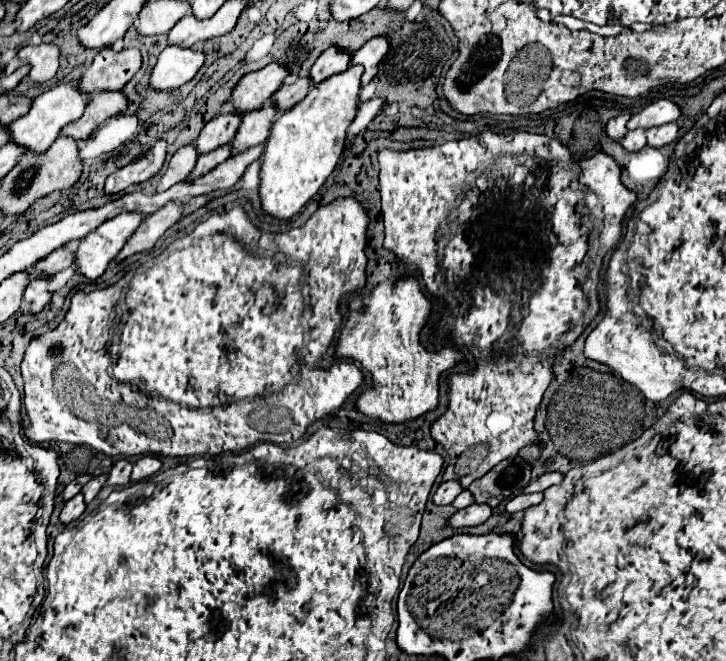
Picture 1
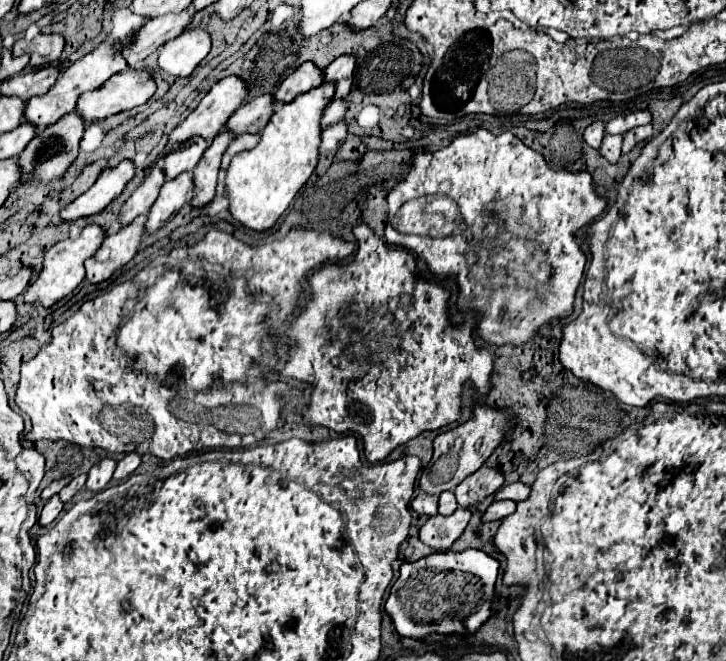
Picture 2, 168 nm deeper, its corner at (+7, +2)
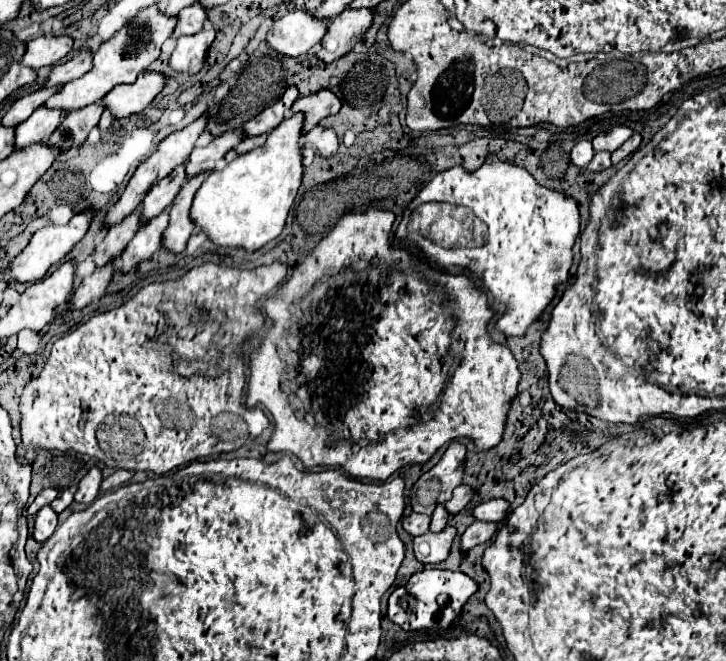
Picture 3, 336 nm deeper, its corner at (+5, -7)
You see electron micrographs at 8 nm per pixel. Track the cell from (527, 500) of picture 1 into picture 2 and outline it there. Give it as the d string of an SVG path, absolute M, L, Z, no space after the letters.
M493 502L481 516L483 522L493 522L493 520L503 520L515 510L515 502Z

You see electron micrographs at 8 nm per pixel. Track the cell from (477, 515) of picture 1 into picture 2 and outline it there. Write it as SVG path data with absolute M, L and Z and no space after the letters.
M457 508L451 516L431 516L419 530L419 540L435 552L447 552L453 542L463 534L471 512Z

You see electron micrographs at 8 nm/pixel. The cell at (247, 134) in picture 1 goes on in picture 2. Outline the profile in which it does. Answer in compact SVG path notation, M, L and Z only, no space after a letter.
M219 132L213 140L213 144L205 150L199 164L193 168L193 196L191 196L191 208L203 208L209 204L215 196L217 188L217 174L221 166L221 156L229 142L233 140L231 134Z

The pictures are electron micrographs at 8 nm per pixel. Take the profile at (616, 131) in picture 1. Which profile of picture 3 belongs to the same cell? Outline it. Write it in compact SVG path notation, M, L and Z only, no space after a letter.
M579 141L571 151L571 163L577 167L587 167L589 161L593 159L593 155L595 155L593 143L591 141Z

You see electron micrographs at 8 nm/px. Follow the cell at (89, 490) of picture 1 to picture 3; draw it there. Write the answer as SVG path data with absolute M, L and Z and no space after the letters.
M67 487L67 489L63 489L61 497L57 497L57 499L51 503L53 511L55 511L55 513L61 513L63 509L67 509L67 507L73 503L73 495L75 495L75 493L77 493L77 487Z

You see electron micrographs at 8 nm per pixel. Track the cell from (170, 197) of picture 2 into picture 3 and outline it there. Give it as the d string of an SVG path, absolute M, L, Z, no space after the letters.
M163 211L161 215L157 215L157 219L151 219L149 223L145 223L145 227L139 229L139 233L135 235L135 239L125 247L121 259L123 259L123 267L121 271L129 271L133 265L147 261L163 243L163 233L169 225L169 211Z

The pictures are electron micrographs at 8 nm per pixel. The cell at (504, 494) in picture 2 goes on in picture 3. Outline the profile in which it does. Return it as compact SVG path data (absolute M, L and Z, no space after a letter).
M491 499L491 501L479 503L473 509L473 515L479 521L501 521L501 519L509 517L509 507L511 505L507 499Z

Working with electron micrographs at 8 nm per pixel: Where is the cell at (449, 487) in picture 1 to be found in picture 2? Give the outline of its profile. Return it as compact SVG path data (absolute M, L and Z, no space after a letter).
M419 492L415 496L415 500L411 502L411 510L417 514L427 514L427 516L435 516L437 514L437 496L429 496L425 492Z

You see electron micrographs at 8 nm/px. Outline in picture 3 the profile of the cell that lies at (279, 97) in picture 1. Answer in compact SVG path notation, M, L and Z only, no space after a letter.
M239 127L237 131L225 131L225 135L215 137L209 145L205 147L195 147L193 153L189 155L187 163L185 163L185 171L189 177L197 175L197 173L211 173L215 169L215 163L219 159L225 157L225 153L229 149L235 149L239 145L239 141L245 139L243 129Z

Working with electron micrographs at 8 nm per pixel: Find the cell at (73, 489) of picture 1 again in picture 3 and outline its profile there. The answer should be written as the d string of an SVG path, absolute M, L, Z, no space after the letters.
M43 489L43 491L37 495L37 499L27 507L27 513L29 513L29 515L35 515L41 507L45 507L45 505L49 505L53 499L57 499L57 495L59 495L57 489Z

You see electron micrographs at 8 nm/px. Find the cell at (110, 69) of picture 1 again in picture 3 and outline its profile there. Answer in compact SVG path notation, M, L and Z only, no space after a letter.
M193 3L189 7L185 7L179 15L177 15L177 27L173 29L171 39L179 39L181 35L193 35L197 31L201 31L201 25L205 21L205 9L199 3Z

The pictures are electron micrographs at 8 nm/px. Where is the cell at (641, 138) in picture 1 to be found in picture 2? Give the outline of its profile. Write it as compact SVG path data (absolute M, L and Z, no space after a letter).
M605 136L603 138L603 144L599 148L599 154L607 162L615 164L619 160L619 156L621 156L621 142L623 142L623 136Z

